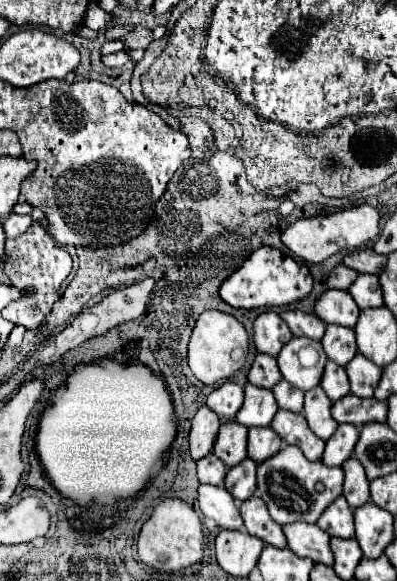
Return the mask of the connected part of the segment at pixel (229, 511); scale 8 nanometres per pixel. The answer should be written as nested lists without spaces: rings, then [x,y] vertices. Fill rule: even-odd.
[[[199,485],[199,509],[221,529],[243,529],[243,519],[235,499],[227,489],[215,485]]]

